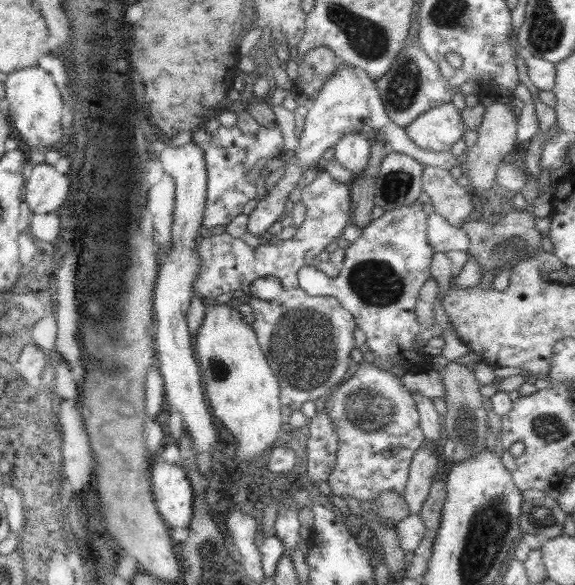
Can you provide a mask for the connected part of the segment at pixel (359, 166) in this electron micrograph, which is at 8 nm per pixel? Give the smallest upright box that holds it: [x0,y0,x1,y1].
[334,134,371,176]

